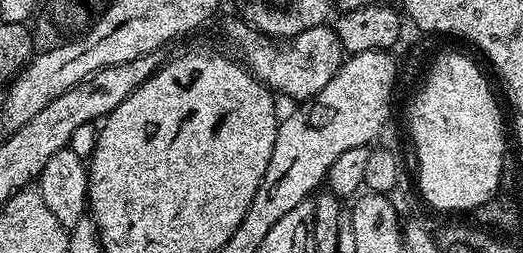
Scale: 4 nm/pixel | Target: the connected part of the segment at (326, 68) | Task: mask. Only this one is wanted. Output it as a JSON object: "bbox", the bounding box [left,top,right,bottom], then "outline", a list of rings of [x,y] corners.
{"bbox":[226,18,344,101],"outline":[[[233,18],[226,23],[226,35],[238,46],[241,62],[265,87],[279,96],[287,95],[293,101],[313,99],[342,68],[344,52],[333,26],[304,29],[304,33],[293,35],[291,39],[275,42],[269,35],[250,26],[245,19]]]}

